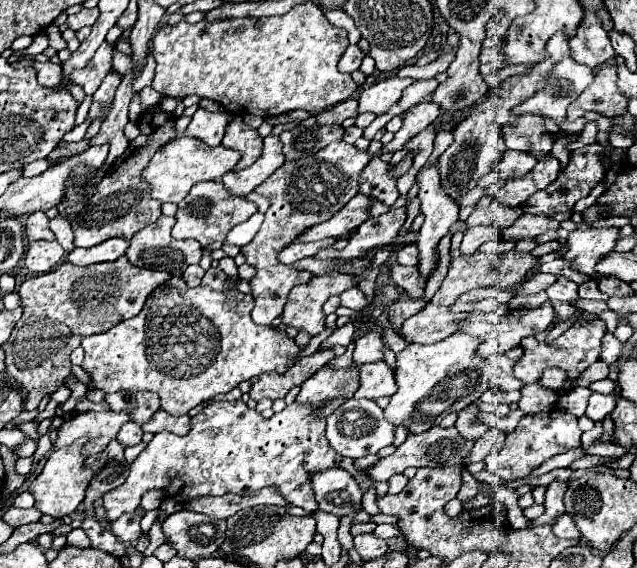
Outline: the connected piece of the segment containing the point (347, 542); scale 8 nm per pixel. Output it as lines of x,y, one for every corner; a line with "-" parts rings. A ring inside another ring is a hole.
349,514
346,517
340,519
339,528
337,531
338,541
343,550
349,551
353,548
353,536
350,534
351,521
355,514

